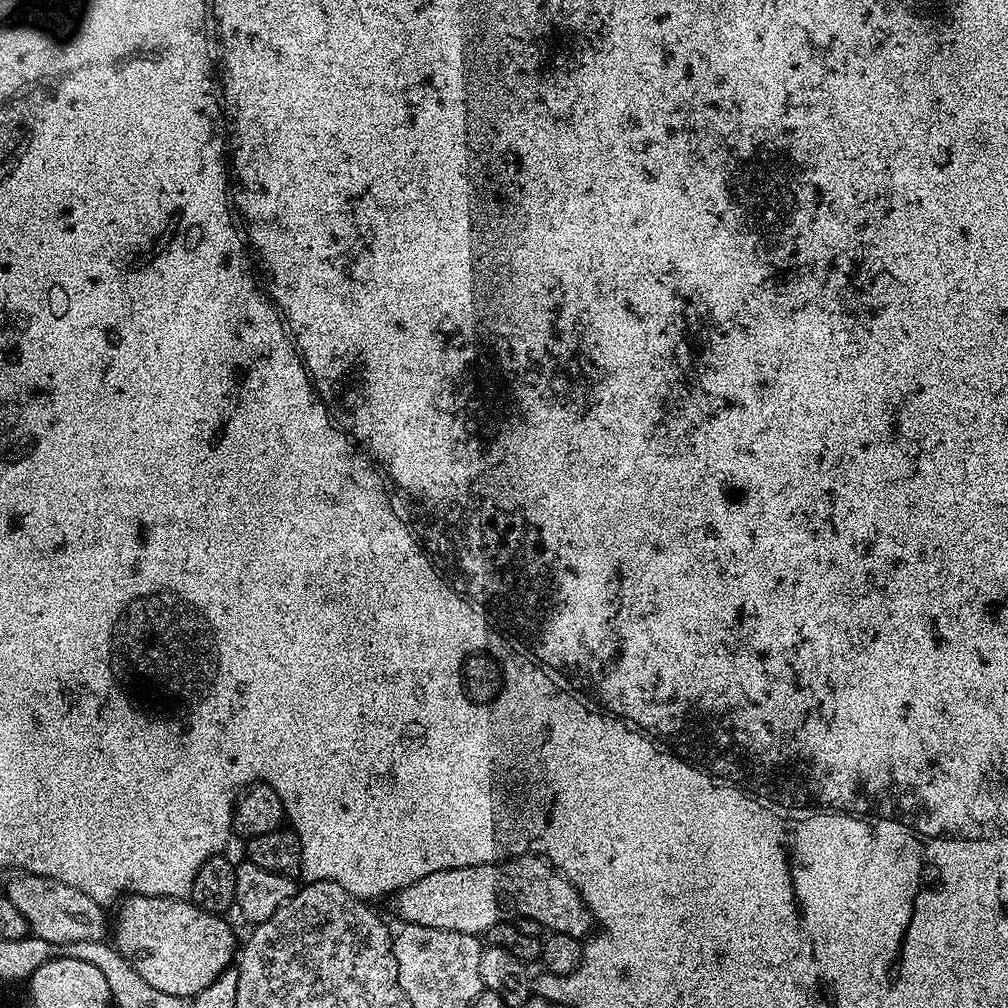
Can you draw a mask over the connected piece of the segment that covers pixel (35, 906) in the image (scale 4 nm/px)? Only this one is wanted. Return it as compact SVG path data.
M23 870L8 878L8 900L14 902L22 918L26 918L31 935L51 944L94 942L104 940L107 932L109 935L110 916L104 913L107 912L105 905L94 902L94 898L82 894L82 890L74 890L74 886L66 886L66 882L58 882L49 876L36 876Z

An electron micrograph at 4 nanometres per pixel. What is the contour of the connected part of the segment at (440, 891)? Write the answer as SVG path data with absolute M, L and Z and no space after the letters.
M536 854L509 858L498 864L462 866L461 868L438 870L434 874L426 874L426 878L418 878L418 882L410 882L410 886L401 888L391 897L390 903L396 907L396 912L401 916L401 921L404 924L417 924L418 926L461 932L471 936L486 934L490 930L490 926L495 924L515 922L519 916L538 918L538 922L542 922L545 930L581 938L587 937L594 928L592 914L584 904L580 891L565 876L560 875L547 859Z

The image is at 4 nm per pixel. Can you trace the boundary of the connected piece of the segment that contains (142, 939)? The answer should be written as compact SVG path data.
M134 896L126 898L126 908L115 909L114 914L114 947L122 954L142 974L154 990L162 990L162 994L179 996L181 998L191 998L206 990L210 982L214 982L233 963L238 952L238 940L232 933L232 928L220 916L215 916L216 912L205 907L200 907L197 903L188 898L177 898L174 896Z

